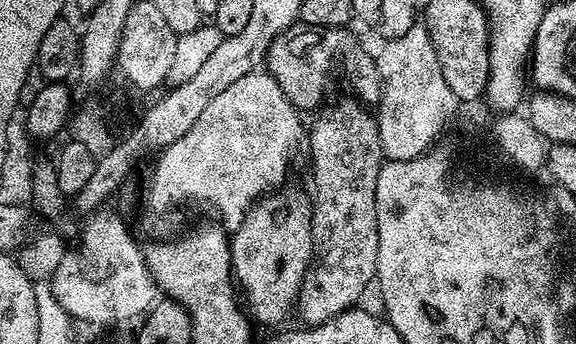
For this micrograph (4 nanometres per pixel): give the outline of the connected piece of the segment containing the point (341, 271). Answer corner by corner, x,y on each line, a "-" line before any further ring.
348,98
348,100
339,100
335,105
332,106
332,108
326,108
327,107
324,107
322,111
318,113
318,115
320,114
320,116
316,118
315,125
313,125
312,128
310,125
309,128
309,144
311,140
311,164
313,167
315,167
315,192
313,191
313,207
311,210
311,247
313,251
311,253
311,264
309,267
307,267
307,273
305,274
305,278
301,282
301,290
299,291
299,303
297,305
297,316
300,316
300,318
303,319
302,323
307,326
324,324
325,322
329,322
333,318
337,318
342,314
342,312
346,312
356,307
356,305
360,303
359,295
361,295
362,292
370,286
370,284
372,287
373,281
376,279
375,271
377,270
377,174
379,173
379,167
381,167
383,163
385,163
383,147
381,146
381,142
379,141
379,122
378,119
376,119
376,117
372,115
372,113
371,116
369,113
367,113
370,111
368,111
368,109
364,107
364,105
360,103
360,101
354,98

